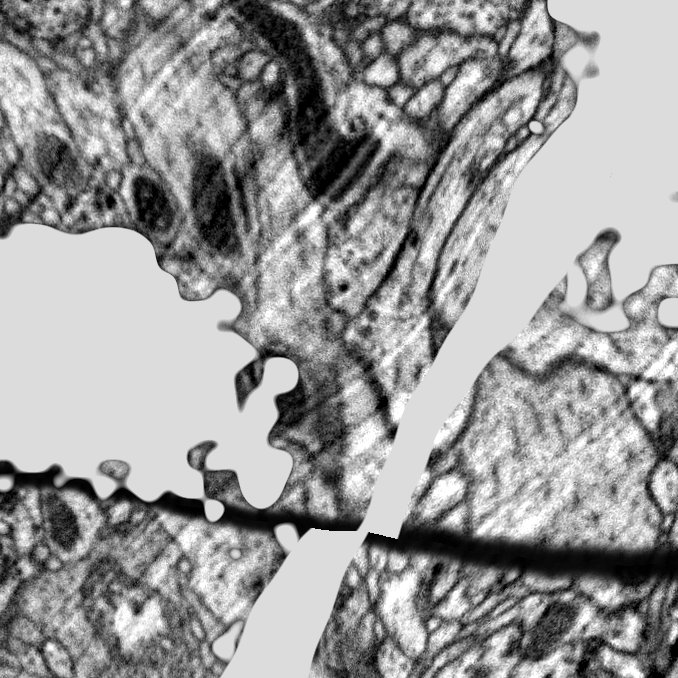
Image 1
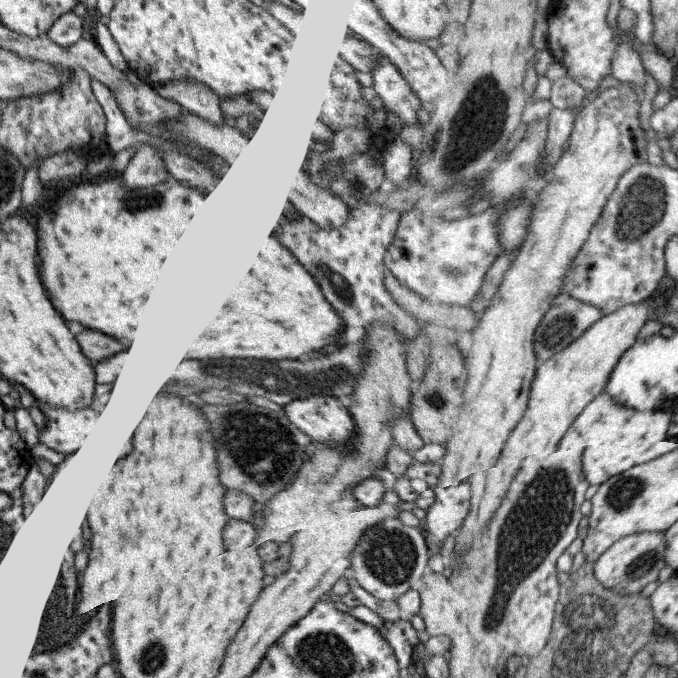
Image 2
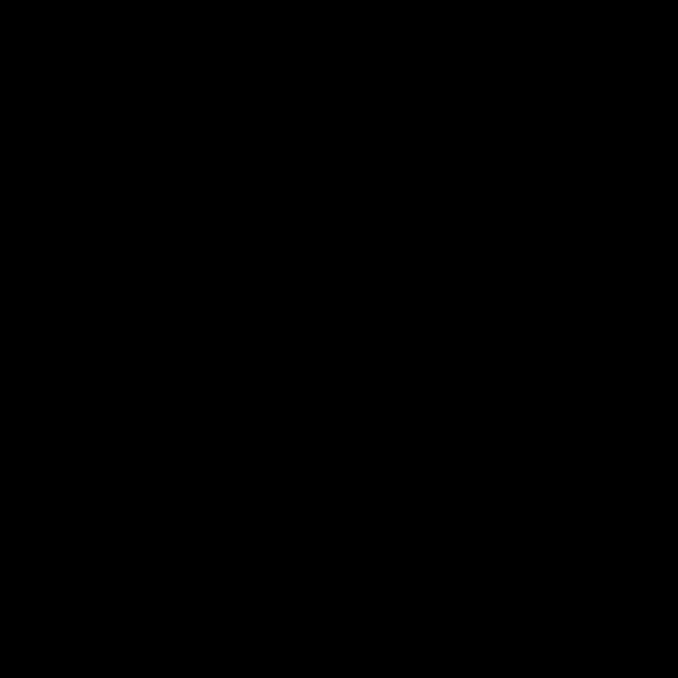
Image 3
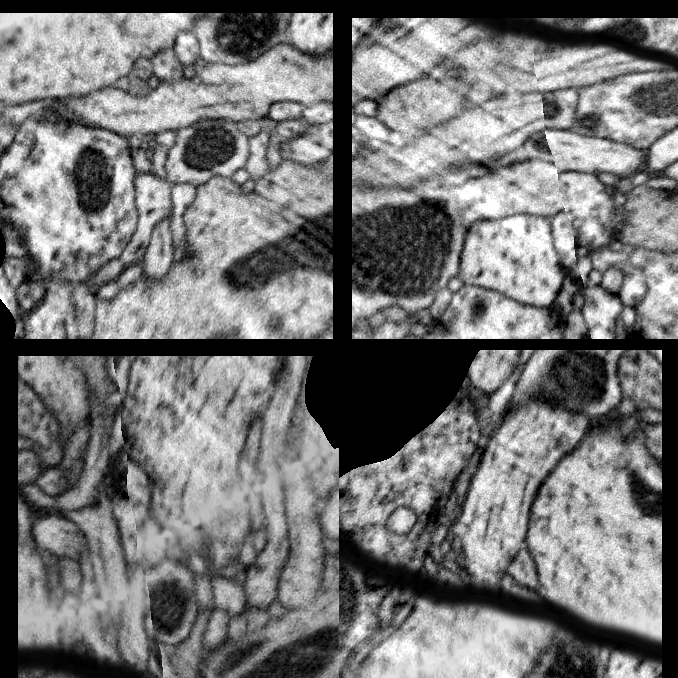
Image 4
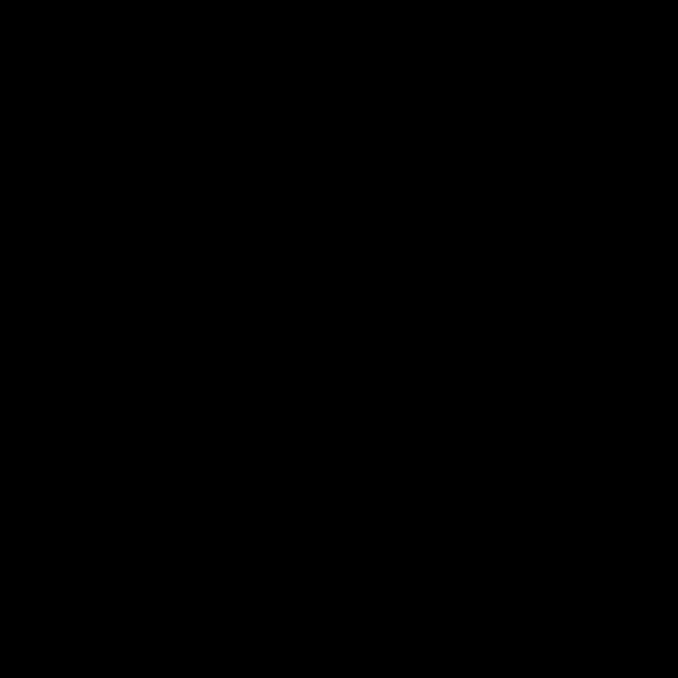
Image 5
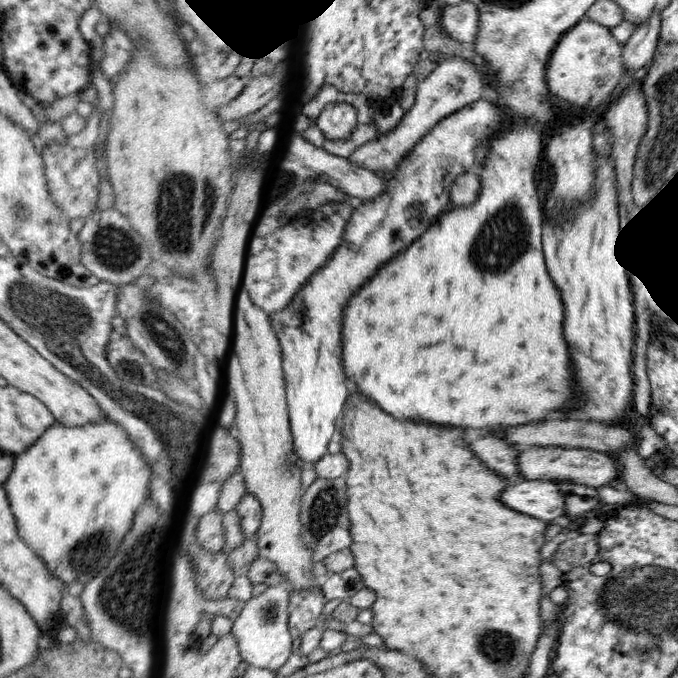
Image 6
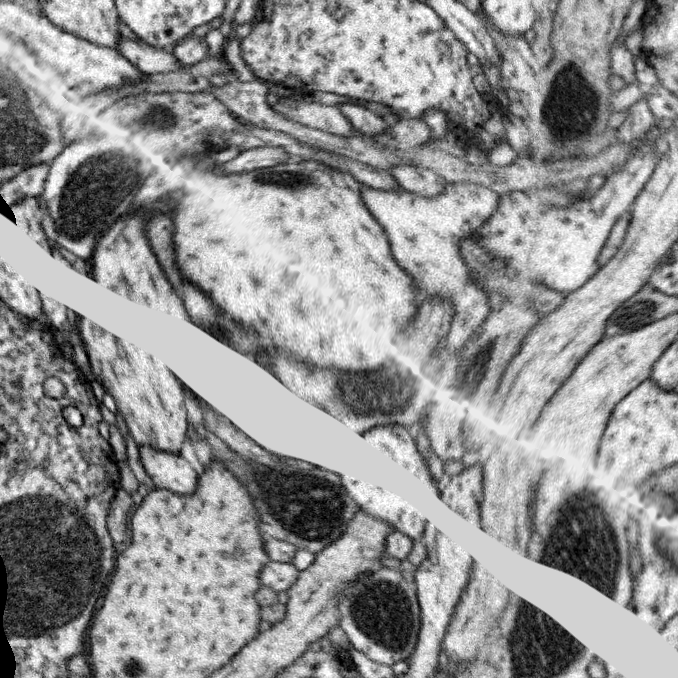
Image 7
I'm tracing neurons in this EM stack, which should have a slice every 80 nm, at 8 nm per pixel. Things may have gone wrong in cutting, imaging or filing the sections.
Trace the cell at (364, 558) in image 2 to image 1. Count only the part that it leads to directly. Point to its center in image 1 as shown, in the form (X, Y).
(398, 607)

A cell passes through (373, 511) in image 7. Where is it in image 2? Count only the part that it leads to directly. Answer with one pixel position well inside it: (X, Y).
(322, 419)

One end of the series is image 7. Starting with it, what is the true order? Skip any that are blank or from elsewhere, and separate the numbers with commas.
7, 2, 4, 6, 1

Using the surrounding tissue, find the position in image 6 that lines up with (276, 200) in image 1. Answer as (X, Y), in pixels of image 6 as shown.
(238, 220)

